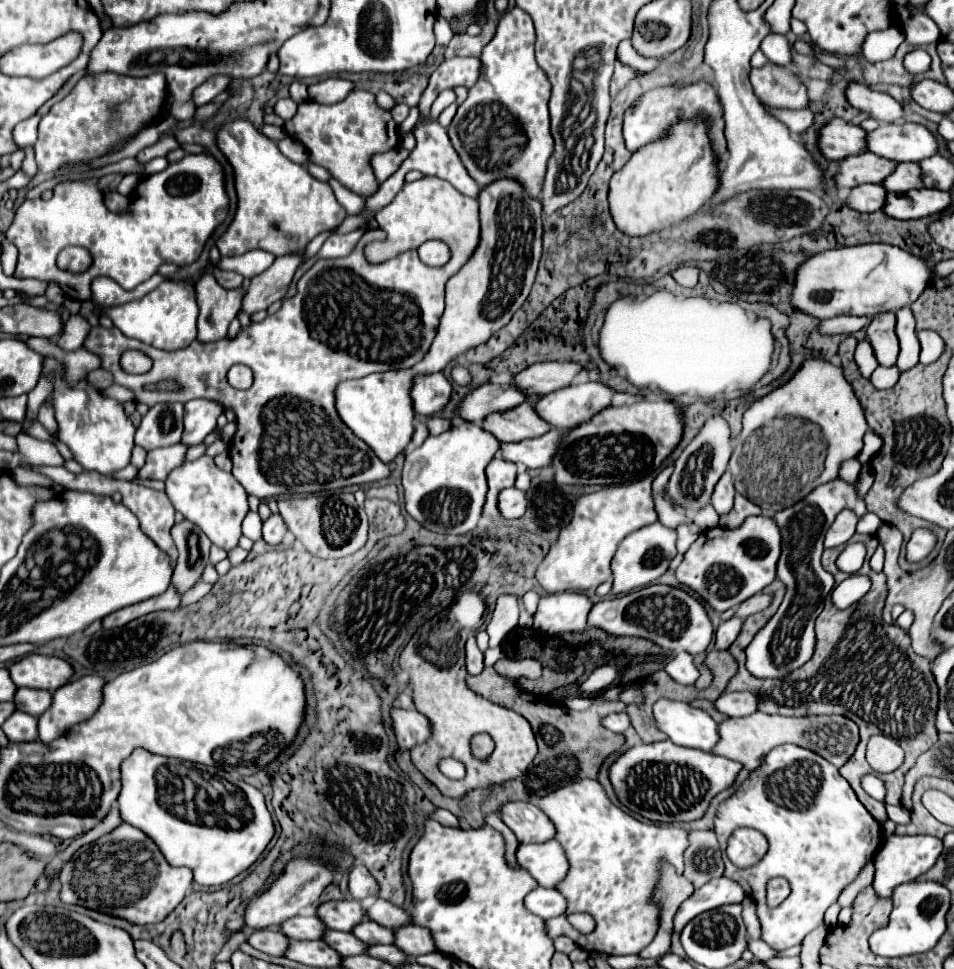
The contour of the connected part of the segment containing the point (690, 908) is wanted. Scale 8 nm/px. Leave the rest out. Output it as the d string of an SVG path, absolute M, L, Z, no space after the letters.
M718 877L708 881L704 887L696 889L676 911L674 915L674 933L680 933L684 929L684 925L694 919L696 915L708 911L708 909L716 909L728 903L742 903L742 899L746 897L744 889L728 879L728 877Z

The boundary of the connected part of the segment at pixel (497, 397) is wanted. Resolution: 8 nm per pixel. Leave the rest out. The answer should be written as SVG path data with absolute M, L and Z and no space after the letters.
M486 383L478 389L474 389L472 393L468 393L456 413L460 419L464 421L472 421L476 425L482 425L484 415L494 413L494 411L506 411L516 407L518 403L528 401L534 403L534 397L526 397L522 391L518 391L516 387L510 385L494 385L494 383Z

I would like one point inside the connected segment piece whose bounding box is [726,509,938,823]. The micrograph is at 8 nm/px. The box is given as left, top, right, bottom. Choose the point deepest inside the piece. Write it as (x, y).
(863, 669)

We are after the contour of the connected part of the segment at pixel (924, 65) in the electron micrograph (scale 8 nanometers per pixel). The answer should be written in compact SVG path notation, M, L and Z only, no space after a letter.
M916 49L916 51L910 51L906 61L904 61L904 67L912 73L912 75L918 75L918 73L924 73L930 69L930 55L922 49Z

